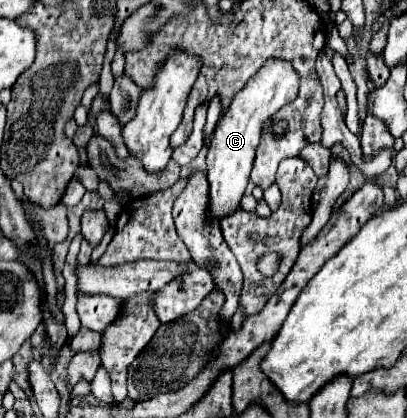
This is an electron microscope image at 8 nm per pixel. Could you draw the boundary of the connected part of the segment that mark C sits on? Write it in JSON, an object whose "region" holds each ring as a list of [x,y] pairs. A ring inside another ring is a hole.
{"region":[[[272,57],[244,85],[244,89],[236,93],[232,103],[222,113],[212,133],[210,149],[206,157],[208,183],[212,195],[212,215],[216,215],[218,219],[220,215],[228,215],[228,211],[234,211],[238,207],[250,179],[256,147],[260,145],[260,137],[262,137],[262,127],[280,107],[284,107],[286,103],[298,97],[298,85],[300,85],[300,75],[292,67],[292,63],[286,59]]]}

